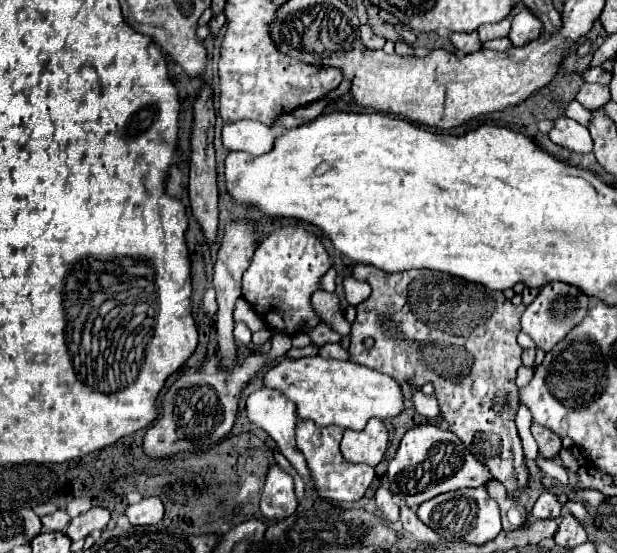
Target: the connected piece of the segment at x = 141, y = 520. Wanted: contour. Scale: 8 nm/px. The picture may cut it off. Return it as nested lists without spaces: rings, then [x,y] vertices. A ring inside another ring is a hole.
[[[142,498],[138,504],[126,508],[124,516],[132,526],[154,526],[164,516],[164,506],[160,498]]]

